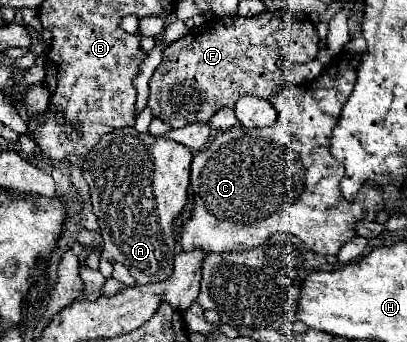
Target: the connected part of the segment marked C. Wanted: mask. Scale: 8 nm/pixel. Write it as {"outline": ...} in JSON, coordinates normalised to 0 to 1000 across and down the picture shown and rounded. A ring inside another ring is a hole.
{"outline":[[[833,158],[799,193],[784,228],[740,251],[700,251],[676,281],[681,357],[661,374],[568,374],[538,386],[528,409],[494,444],[479,450],[469,480],[469,544],[479,556],[474,573],[474,620],[445,678],[450,731],[504,731],[504,737],[577,737],[612,731],[641,719],[671,678],[710,678],[725,684],[740,708],[754,713],[759,731],[789,749],[823,749],[848,708],[872,690],[872,661],[882,643],[916,649],[926,626],[946,608],[941,567],[921,544],[892,544],[872,585],[848,585],[838,573],[833,532],[843,526],[848,497],[838,474],[818,468],[813,433],[813,386],[833,357],[838,322],[867,263],[877,234],[882,158]]]}

